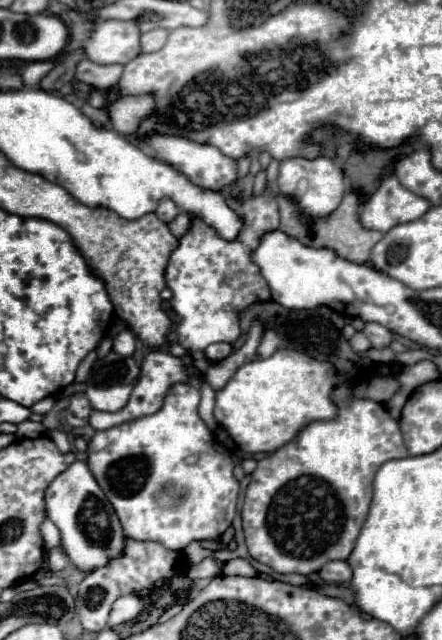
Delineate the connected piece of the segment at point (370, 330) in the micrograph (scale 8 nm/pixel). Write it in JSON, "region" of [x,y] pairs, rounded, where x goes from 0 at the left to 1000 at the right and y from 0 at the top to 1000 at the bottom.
{"region":[[[828,503],[824,513],[819,513],[819,519],[824,519],[824,525],[842,534],[846,544],[869,544],[869,541],[878,541],[882,531],[887,531],[887,519],[873,516],[873,513],[860,509],[860,506]]]}

